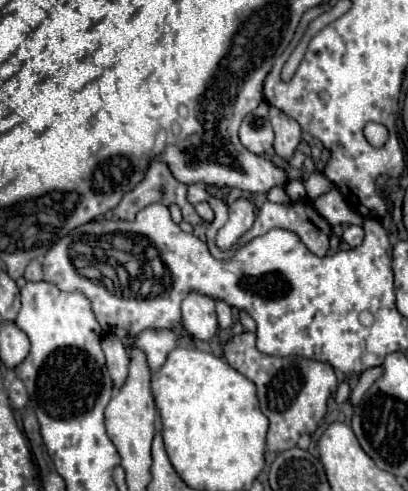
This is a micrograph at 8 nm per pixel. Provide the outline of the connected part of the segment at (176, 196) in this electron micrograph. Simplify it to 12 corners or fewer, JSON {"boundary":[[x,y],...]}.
{"boundary":[[151,162],[147,176],[123,196],[113,214],[133,220],[149,204],[177,204],[183,220],[201,218],[187,202],[187,184],[165,162]]}

